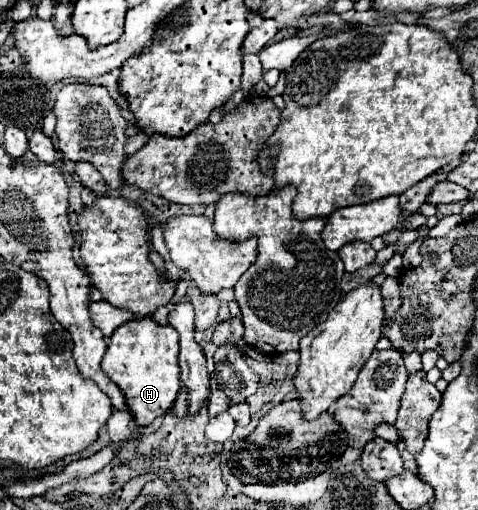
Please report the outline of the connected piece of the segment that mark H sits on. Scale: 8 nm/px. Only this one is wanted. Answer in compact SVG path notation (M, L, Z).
M149 317L129 321L121 325L101 359L101 369L105 375L119 385L125 395L125 403L135 417L139 427L149 427L157 417L165 415L181 389L179 381L179 335L169 325L163 327Z

